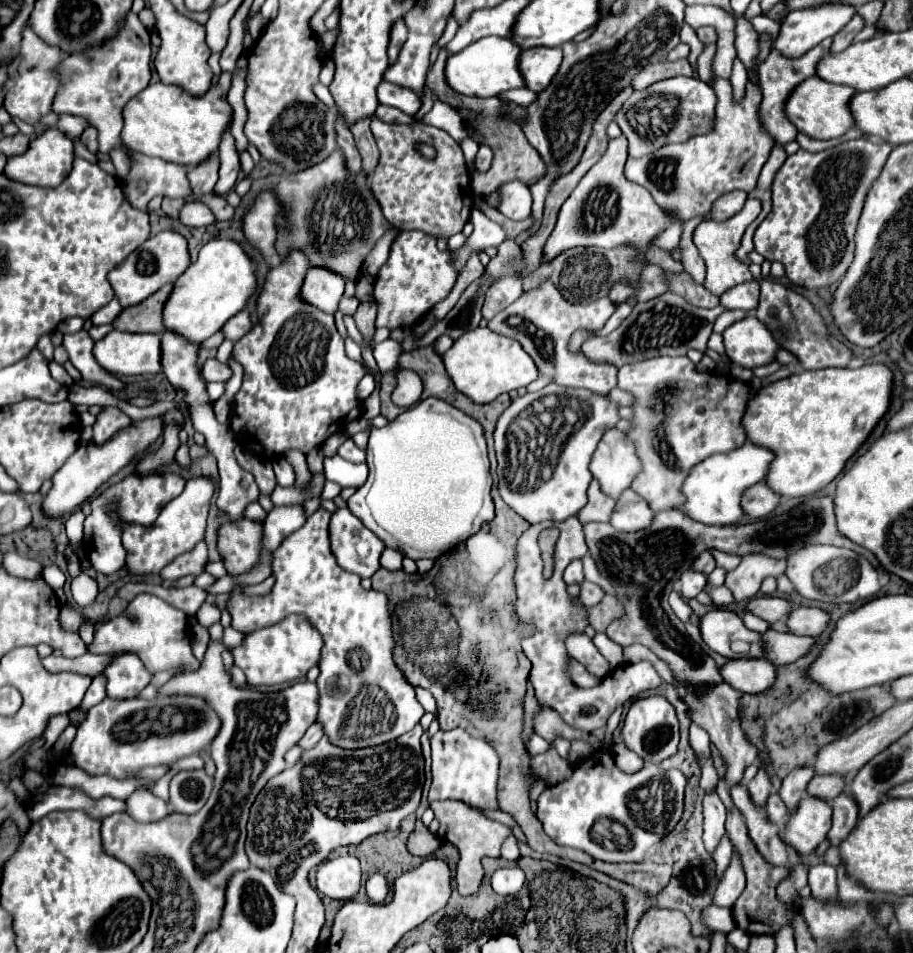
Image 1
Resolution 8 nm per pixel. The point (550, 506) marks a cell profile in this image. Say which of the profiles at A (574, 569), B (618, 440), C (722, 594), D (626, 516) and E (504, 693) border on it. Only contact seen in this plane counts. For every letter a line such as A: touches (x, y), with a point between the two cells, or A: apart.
A: apart
B: touches (594, 450)
C: apart
D: apart
E: touches (514, 510)

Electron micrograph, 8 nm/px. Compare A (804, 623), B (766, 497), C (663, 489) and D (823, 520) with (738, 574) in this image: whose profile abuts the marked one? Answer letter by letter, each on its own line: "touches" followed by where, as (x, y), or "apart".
A: apart
B: apart
C: apart
D: touches (766, 555)

